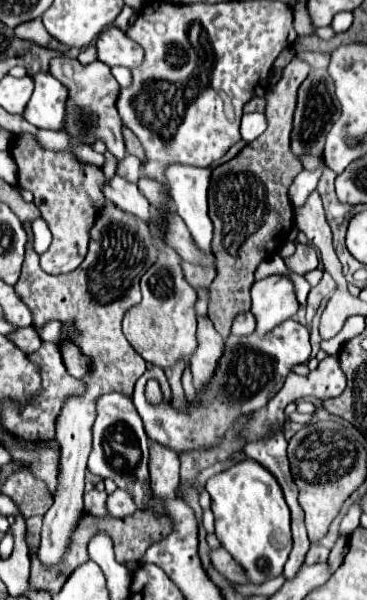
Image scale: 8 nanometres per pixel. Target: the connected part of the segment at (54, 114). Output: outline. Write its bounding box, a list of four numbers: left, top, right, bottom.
[23,74,67,130]

